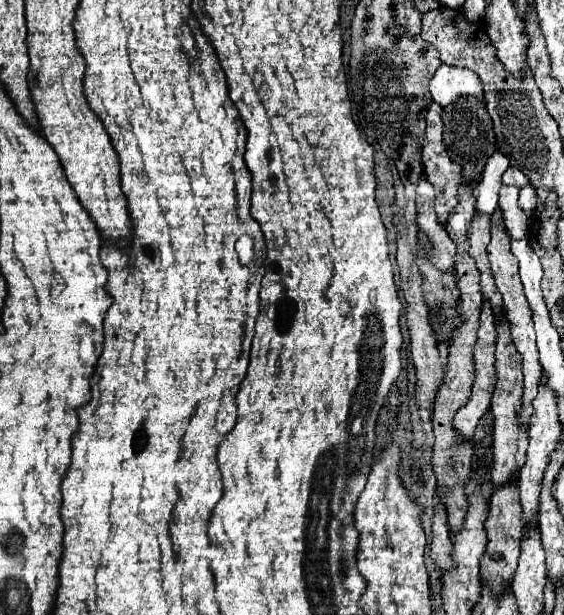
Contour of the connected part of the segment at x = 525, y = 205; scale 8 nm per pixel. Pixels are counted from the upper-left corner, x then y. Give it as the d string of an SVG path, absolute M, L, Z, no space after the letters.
M533 185L519 189L519 207L525 211L525 215L533 215L533 207L537 207L537 193Z

